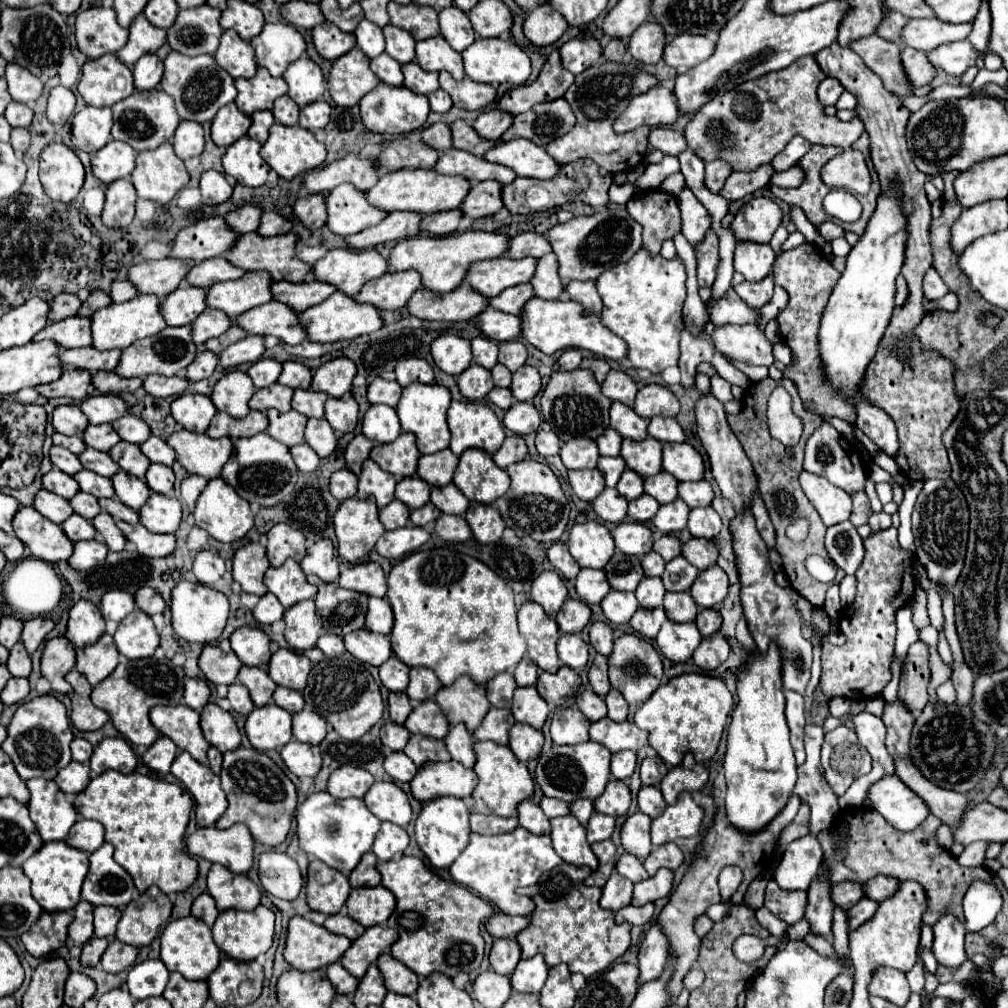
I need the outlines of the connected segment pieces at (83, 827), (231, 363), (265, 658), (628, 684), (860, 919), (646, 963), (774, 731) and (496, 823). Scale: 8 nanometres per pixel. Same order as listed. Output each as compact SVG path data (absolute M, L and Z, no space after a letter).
M79 819L71 827L65 841L75 849L81 849L85 853L93 853L95 849L99 849L103 845L103 825L99 821Z
M247 335L245 339L229 345L221 355L219 355L219 365L223 369L237 367L241 363L255 363L261 359L265 353L263 337L261 335Z
M239 627L229 637L231 649L237 653L237 657L243 661L243 665L251 667L265 667L271 657L269 649L269 637L263 629L251 629L251 627Z
M621 633L615 637L613 653L609 655L607 663L609 663L611 687L621 691L627 703L645 703L651 697L651 693L659 687L661 677L663 677L663 663L661 663L659 653L653 649L653 645L629 633Z
M863 897L859 903L855 903L849 909L849 929L857 929L863 923L867 923L867 919L871 919L875 915L877 907L879 907L879 903L869 897Z
M651 923L645 939L639 947L639 985L657 979L663 973L665 961L669 957L669 937L659 923Z
M771 645L767 655L755 653L739 673L737 695L739 703L729 725L725 767L725 813L729 823L745 835L763 831L775 815L787 805L793 785L797 781L795 757L789 743L789 729L785 723L785 697L781 685L781 653Z
M471 813L469 817L471 821L471 831L477 831L481 835L499 835L499 833L509 833L511 829L515 829L519 823L517 823L517 817L509 817L509 819L503 819L503 817L485 817L481 813Z

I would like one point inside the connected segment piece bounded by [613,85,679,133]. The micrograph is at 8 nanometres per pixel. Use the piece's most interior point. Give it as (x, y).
(658, 105)

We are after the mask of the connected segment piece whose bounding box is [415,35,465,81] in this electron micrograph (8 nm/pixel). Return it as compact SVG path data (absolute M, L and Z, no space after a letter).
M439 35L431 39L423 39L415 47L415 61L427 71L449 71L457 81L465 77L461 53L449 47L449 43Z

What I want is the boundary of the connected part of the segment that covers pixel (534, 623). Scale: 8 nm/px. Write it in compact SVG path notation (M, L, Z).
M529 601L519 609L519 633L527 641L527 653L531 661L541 671L555 673L559 669L559 659L555 651L559 627L555 619L551 619L535 601Z

